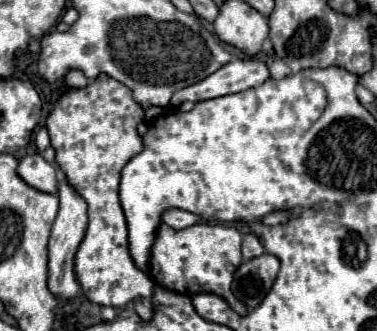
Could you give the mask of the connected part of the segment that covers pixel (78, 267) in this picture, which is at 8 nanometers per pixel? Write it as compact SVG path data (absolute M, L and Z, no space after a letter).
M99 74L83 88L67 88L47 116L55 162L69 186L87 202L89 224L75 254L75 274L85 298L101 306L125 308L139 296L153 294L153 280L135 266L129 254L127 220L119 202L121 170L143 150L143 138L137 132L141 120L143 108L133 100L131 88L107 74Z

